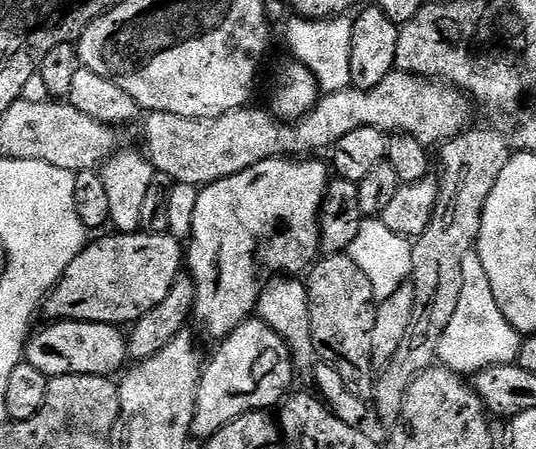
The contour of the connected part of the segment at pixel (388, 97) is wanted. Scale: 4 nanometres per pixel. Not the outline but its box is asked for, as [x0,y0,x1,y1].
[144,73,470,188]

